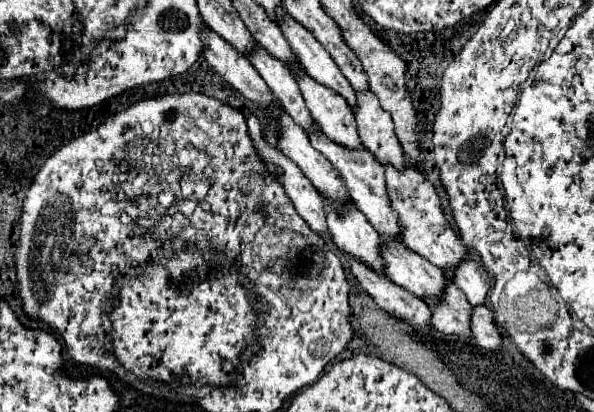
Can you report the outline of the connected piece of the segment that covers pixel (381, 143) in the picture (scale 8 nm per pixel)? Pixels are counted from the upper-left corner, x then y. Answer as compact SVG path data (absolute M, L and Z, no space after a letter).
M371 89L357 91L357 103L353 107L355 121L357 121L357 133L367 149L381 157L383 165L407 165L399 139L393 131L391 115L381 109L375 93Z

